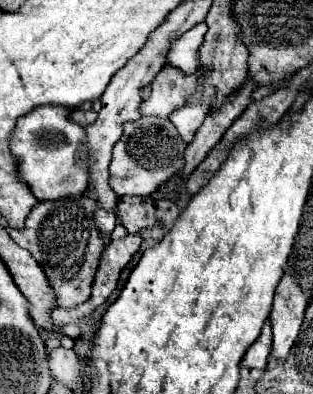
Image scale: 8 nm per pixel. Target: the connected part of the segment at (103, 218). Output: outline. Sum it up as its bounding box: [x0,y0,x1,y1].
[97,208,117,242]

